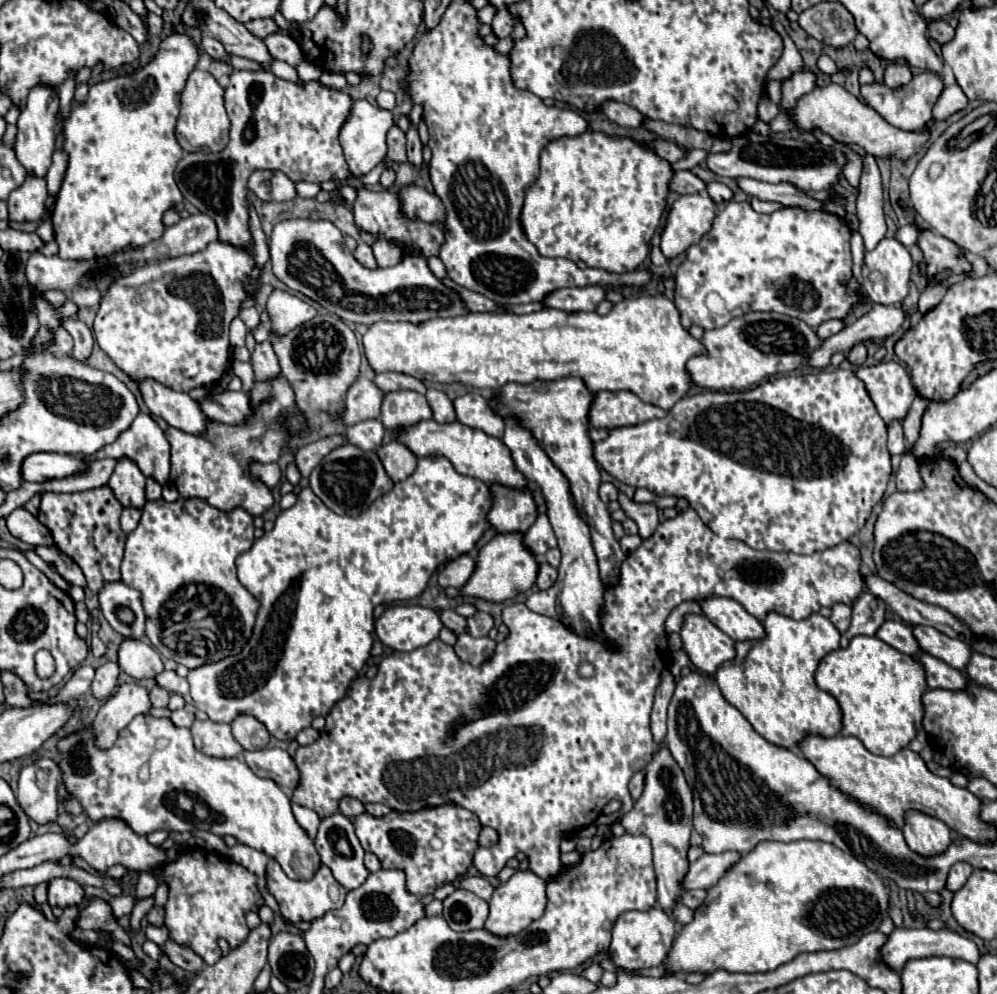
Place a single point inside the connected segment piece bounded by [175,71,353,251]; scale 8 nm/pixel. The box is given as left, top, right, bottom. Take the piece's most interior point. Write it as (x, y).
(275, 124)

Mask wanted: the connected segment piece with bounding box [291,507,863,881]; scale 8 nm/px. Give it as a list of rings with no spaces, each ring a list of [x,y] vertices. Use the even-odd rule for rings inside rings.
[[[687,509],[683,513],[679,513],[677,517],[673,519],[665,519],[663,523],[659,523],[657,531],[645,539],[639,549],[635,549],[633,553],[627,555],[625,563],[621,565],[621,577],[619,577],[619,583],[613,585],[613,587],[607,587],[605,591],[605,609],[603,609],[603,631],[607,635],[609,641],[617,643],[621,647],[621,651],[609,651],[603,643],[595,641],[595,639],[587,639],[587,637],[579,637],[577,633],[569,631],[561,621],[557,619],[551,619],[551,617],[545,617],[545,615],[539,615],[539,613],[533,613],[531,609],[527,609],[525,603],[511,603],[503,609],[503,623],[509,627],[509,635],[505,641],[497,643],[495,651],[493,651],[493,657],[483,663],[481,667],[471,667],[471,663],[463,663],[453,647],[441,643],[441,641],[431,641],[427,643],[425,647],[419,647],[415,651],[393,651],[391,655],[387,655],[381,665],[379,665],[379,671],[375,675],[375,679],[367,679],[367,677],[359,677],[355,679],[355,683],[351,685],[349,693],[345,699],[341,699],[333,711],[325,717],[325,727],[321,729],[319,733],[319,739],[311,745],[305,745],[305,747],[297,747],[293,759],[295,759],[295,765],[299,767],[299,787],[295,787],[293,791],[293,797],[291,801],[293,803],[299,803],[303,807],[309,807],[313,809],[321,819],[325,819],[327,815],[333,815],[339,811],[339,801],[343,797],[353,797],[353,799],[359,799],[361,803],[387,803],[391,809],[395,811],[417,811],[417,809],[423,809],[423,807],[437,807],[437,805],[445,805],[445,803],[455,803],[455,805],[461,805],[469,811],[473,811],[479,821],[483,825],[489,825],[493,827],[497,833],[499,833],[499,841],[497,845],[493,847],[479,847],[477,853],[475,853],[475,859],[473,859],[473,865],[475,869],[489,877],[489,875],[497,875],[505,863],[515,857],[515,853],[523,851],[529,859],[529,867],[533,873],[537,873],[539,877],[543,877],[545,881],[553,879],[561,869],[563,869],[563,863],[561,863],[561,853],[559,853],[559,843],[563,837],[567,835],[573,835],[577,833],[581,827],[587,827],[591,825],[601,809],[605,807],[605,803],[609,801],[619,801],[621,803],[621,809],[619,813],[625,815],[627,811],[631,811],[633,807],[633,799],[629,795],[629,789],[627,789],[627,783],[631,779],[631,775],[635,771],[641,771],[649,757],[651,757],[651,751],[655,749],[655,741],[653,741],[653,735],[651,735],[651,729],[649,729],[649,713],[651,713],[651,707],[653,707],[653,697],[655,697],[655,689],[661,681],[661,671],[669,665],[669,649],[667,649],[667,633],[665,633],[665,619],[667,615],[683,601],[703,601],[705,597],[713,597],[713,595],[721,595],[721,597],[731,597],[735,601],[739,601],[747,613],[751,613],[753,617],[757,617],[759,621],[765,619],[765,615],[769,611],[777,611],[781,615],[787,615],[791,619],[807,619],[811,613],[817,613],[821,607],[833,607],[835,603],[847,603],[851,605],[859,595],[861,595],[861,589],[863,589],[863,579],[861,579],[861,573],[859,573],[859,567],[861,567],[861,559],[859,559],[859,549],[853,545],[853,543],[839,543],[831,549],[823,549],[823,551],[815,551],[811,555],[795,555],[795,553],[775,553],[775,551],[757,551],[757,549],[751,549],[749,545],[745,545],[743,541],[737,541],[737,539],[721,539],[719,535],[715,535],[697,515],[695,509]],[[581,661],[589,661],[593,663],[595,667],[595,675],[589,677],[589,679],[583,679],[577,675],[577,667]],[[489,695],[497,695],[497,697],[505,697],[505,699],[499,699],[503,701],[501,705],[505,707],[505,711],[501,711],[493,701],[489,701],[491,697]]]

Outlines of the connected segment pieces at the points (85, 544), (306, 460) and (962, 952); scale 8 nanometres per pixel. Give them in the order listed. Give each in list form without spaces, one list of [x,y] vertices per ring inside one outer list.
[[[111,487],[79,491],[79,493],[43,493],[37,519],[51,531],[55,547],[71,557],[83,571],[87,587],[99,591],[109,581],[119,581],[123,561],[125,533],[119,525],[123,505],[115,499]]]
[[[331,435],[327,439],[321,439],[317,443],[309,443],[305,447],[301,447],[295,455],[295,465],[301,473],[301,477],[309,477],[309,473],[313,471],[313,467],[319,463],[319,459],[323,459],[331,449],[339,447],[345,443],[343,435]]]
[[[899,927],[895,929],[891,935],[889,935],[889,941],[883,945],[881,949],[883,953],[883,961],[895,969],[895,971],[901,971],[903,965],[909,961],[909,959],[921,959],[921,957],[933,957],[933,955],[945,955],[945,957],[953,957],[953,959],[963,959],[963,961],[969,961],[969,963],[977,963],[981,953],[979,953],[979,947],[975,945],[975,941],[971,939],[965,939],[961,935],[957,935],[955,931],[949,931],[949,929],[941,929],[941,931],[933,931],[929,927],[915,927],[915,929],[907,929],[907,927]]]

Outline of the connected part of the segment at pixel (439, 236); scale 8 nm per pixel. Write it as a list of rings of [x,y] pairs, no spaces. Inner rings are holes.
[[[357,187],[355,191],[357,191],[357,197],[353,203],[353,215],[355,215],[355,223],[359,229],[397,241],[403,247],[405,255],[419,253],[423,257],[431,257],[439,253],[443,245],[443,231],[437,225],[429,225],[425,221],[407,221],[405,217],[401,217],[401,203],[395,193],[389,193],[389,191],[373,193],[365,187]]]

